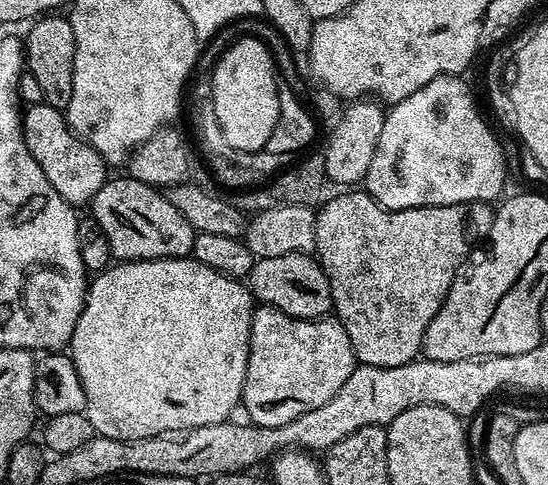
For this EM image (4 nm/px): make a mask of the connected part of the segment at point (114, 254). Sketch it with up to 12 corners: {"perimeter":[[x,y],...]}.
{"perimeter":[[111,176],[89,216],[111,258],[188,257],[194,228],[165,192]]}

